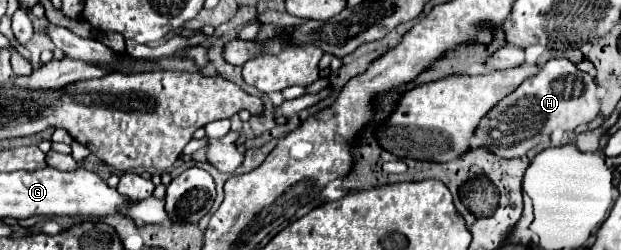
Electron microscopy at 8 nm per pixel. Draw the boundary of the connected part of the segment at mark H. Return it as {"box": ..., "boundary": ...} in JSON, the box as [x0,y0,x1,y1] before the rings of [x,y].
{"box":[475,59,599,159],"boundary":[[[549,59],[539,69],[537,75],[533,75],[531,79],[525,79],[525,83],[517,87],[517,91],[509,93],[505,99],[501,99],[501,103],[497,103],[497,107],[493,107],[493,111],[489,111],[489,115],[485,115],[485,119],[477,125],[475,143],[481,141],[481,145],[489,149],[491,153],[495,153],[497,157],[509,157],[509,159],[523,157],[529,149],[533,149],[541,141],[547,141],[555,129],[575,131],[579,125],[591,123],[599,115],[599,99],[595,97],[595,91],[597,91],[595,79],[579,71],[575,63],[571,63],[569,59]]]}

